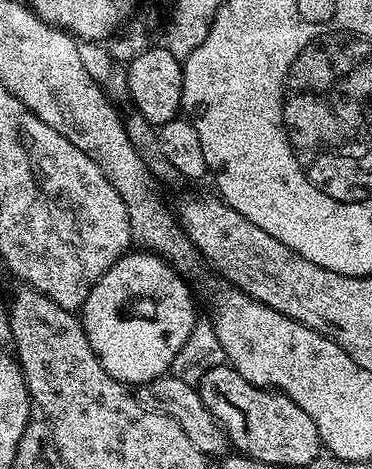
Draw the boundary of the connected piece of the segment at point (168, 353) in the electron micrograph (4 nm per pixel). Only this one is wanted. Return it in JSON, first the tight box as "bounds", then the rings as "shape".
{"bounds":[81,251,197,387],"shape":[[[146,251],[124,253],[111,264],[105,275],[101,275],[101,279],[97,279],[83,304],[81,320],[97,359],[101,359],[101,367],[105,367],[113,379],[128,387],[138,387],[164,376],[170,370],[177,351],[181,351],[181,343],[189,339],[189,331],[193,331],[197,320],[191,289],[183,281],[186,281],[184,274],[178,269],[167,264],[156,253]]]}

